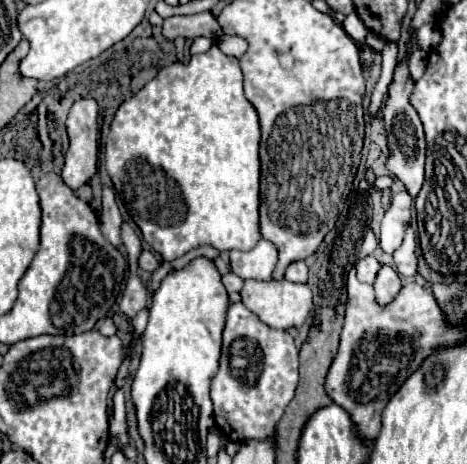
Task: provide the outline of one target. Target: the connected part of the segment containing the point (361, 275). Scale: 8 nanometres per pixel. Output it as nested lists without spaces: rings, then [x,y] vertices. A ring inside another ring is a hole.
[[[367,256],[367,258],[363,258],[363,260],[357,262],[357,278],[361,282],[365,282],[365,284],[373,284],[379,268],[381,268],[379,260],[375,256]]]

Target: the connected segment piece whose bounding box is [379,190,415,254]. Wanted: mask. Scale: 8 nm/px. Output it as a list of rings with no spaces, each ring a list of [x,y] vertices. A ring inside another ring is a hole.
[[[403,190],[393,196],[391,208],[385,212],[383,222],[380,224],[379,245],[383,252],[393,254],[403,242],[405,224],[413,216],[415,200]]]

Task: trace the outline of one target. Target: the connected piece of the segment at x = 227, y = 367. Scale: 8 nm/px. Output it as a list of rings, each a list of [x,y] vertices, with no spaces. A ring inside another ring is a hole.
[[[243,302],[231,304],[223,328],[221,366],[211,382],[211,402],[219,430],[231,440],[265,440],[297,388],[299,350],[293,338],[263,324]]]

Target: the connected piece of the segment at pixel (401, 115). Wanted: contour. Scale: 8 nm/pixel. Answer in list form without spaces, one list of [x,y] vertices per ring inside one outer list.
[[[403,62],[395,68],[395,76],[389,86],[389,98],[383,104],[383,128],[385,128],[387,140],[389,140],[389,148],[391,148],[391,158],[387,160],[387,168],[393,174],[393,178],[399,178],[405,184],[405,188],[411,196],[417,196],[423,186],[425,134],[423,134],[423,124],[421,124],[415,108],[409,104],[411,92],[413,92],[413,82],[409,80],[407,62]]]

